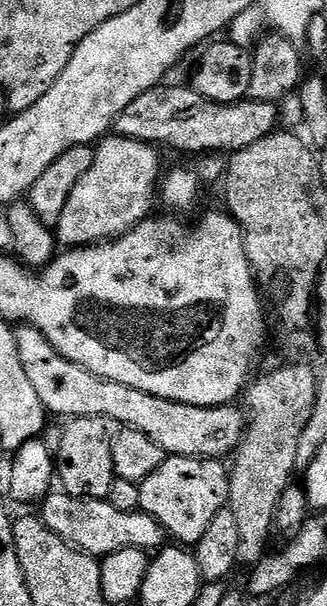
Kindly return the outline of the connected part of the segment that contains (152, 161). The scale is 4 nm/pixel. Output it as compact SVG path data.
M112 133L101 138L94 147L94 161L90 161L90 169L86 169L82 181L74 185L74 193L70 193L70 201L66 201L66 209L62 209L62 217L56 223L54 234L61 248L91 247L93 243L103 243L109 239L133 231L142 220L149 218L152 202L158 199L158 184L162 179L160 171L160 155L153 144L127 139Z

